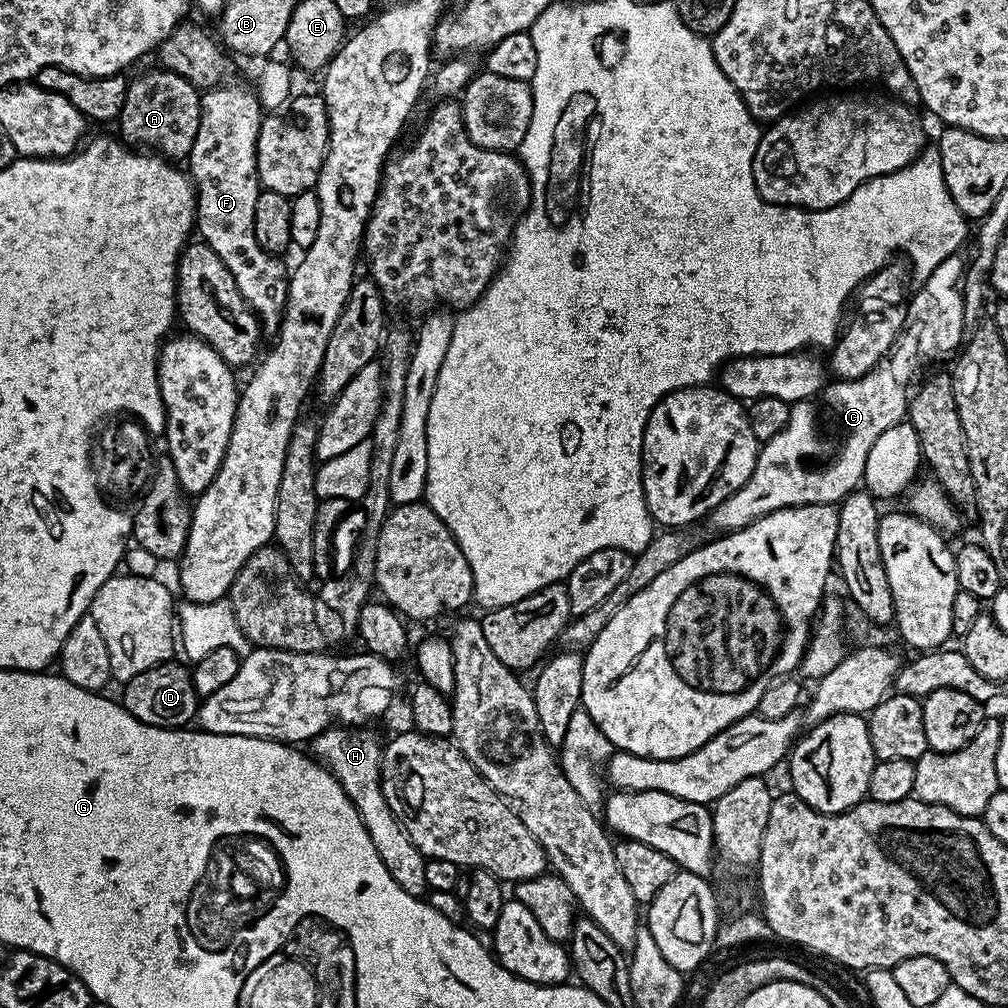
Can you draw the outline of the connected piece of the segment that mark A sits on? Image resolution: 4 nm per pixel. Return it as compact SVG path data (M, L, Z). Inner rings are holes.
M155 70L144 72L137 80L133 79L126 90L126 102L122 106L122 114L118 121L118 136L123 143L135 146L140 150L151 150L163 154L173 162L187 161L190 150L194 146L194 138L198 138L198 122L200 121L201 89L196 88L177 72Z

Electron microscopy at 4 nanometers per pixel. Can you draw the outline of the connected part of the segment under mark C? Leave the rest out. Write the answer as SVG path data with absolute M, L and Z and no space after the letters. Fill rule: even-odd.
M894 346L874 368L862 374L862 378L837 379L835 382L825 383L815 398L796 401L790 410L790 422L786 422L786 430L763 441L762 447L757 451L754 474L750 474L746 486L730 494L730 498L726 498L713 512L708 513L707 523L712 523L717 528L717 533L727 534L737 532L738 529L753 524L758 518L783 508L797 508L807 504L839 505L845 496L857 491L859 484L856 483L864 476L864 467L868 464L872 447L881 443L884 432L890 430L890 426L901 423L907 417L910 399L908 384L929 364L926 358L906 354Z

